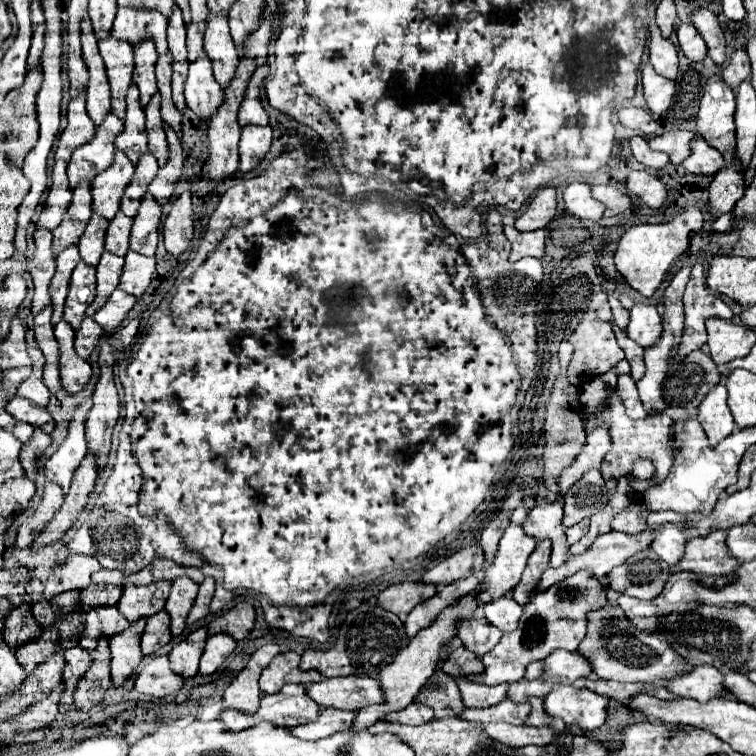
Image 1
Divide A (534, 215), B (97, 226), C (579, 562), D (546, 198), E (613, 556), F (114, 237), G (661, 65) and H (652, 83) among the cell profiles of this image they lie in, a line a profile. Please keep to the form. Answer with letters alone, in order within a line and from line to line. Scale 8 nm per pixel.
A D
B
C E
F
G
H

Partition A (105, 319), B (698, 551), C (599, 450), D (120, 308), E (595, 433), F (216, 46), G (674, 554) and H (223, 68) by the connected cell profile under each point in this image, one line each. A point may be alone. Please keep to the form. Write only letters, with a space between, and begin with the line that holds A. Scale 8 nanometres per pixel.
A D
B
C E
F H
G

